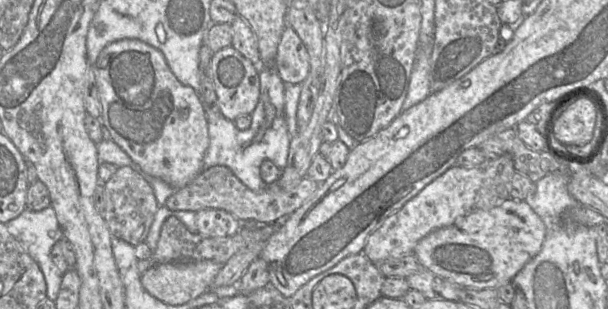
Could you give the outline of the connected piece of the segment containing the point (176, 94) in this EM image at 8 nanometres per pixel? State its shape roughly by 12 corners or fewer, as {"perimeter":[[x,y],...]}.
{"perimeter":[[108,44],[99,119],[174,189],[204,169],[199,94],[162,52]]}

